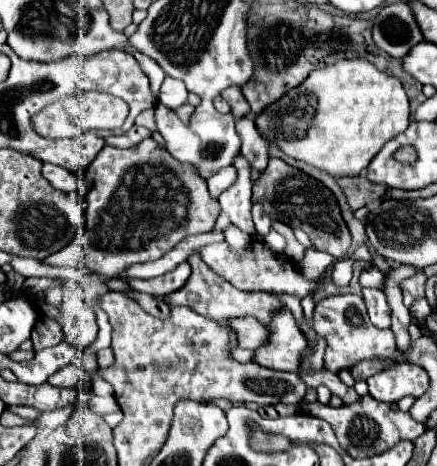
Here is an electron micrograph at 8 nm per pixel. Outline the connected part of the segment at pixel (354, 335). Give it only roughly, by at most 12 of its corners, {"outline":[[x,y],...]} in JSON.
{"outline":[[363,298],[315,304],[325,370],[395,358],[395,336],[371,324]]}

